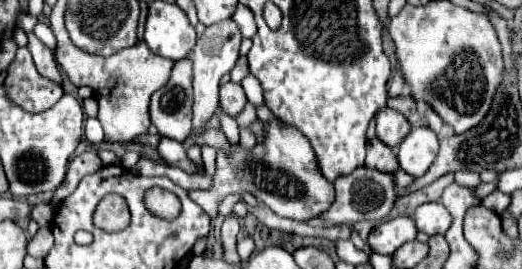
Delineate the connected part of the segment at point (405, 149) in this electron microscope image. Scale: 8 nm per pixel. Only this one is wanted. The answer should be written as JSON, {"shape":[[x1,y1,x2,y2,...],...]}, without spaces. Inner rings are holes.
{"shape":[[412,129,398,145,400,167,412,175,422,177,438,155,438,137,432,129]]}

